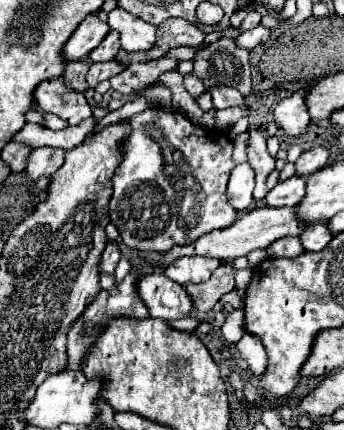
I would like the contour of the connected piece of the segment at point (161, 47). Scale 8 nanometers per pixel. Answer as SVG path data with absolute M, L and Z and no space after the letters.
M167 19L163 25L157 27L157 47L147 53L123 53L123 49L117 53L117 59L127 63L139 63L139 61L151 61L159 59L165 51L171 47L199 47L203 43L203 33L191 25L185 19Z

